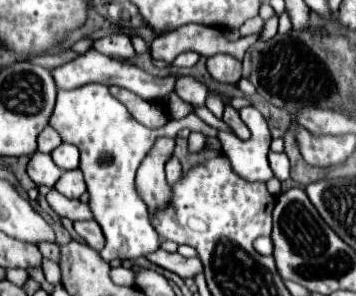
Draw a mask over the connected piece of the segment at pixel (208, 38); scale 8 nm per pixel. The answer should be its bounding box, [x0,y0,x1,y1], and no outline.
[151,24,263,63]

